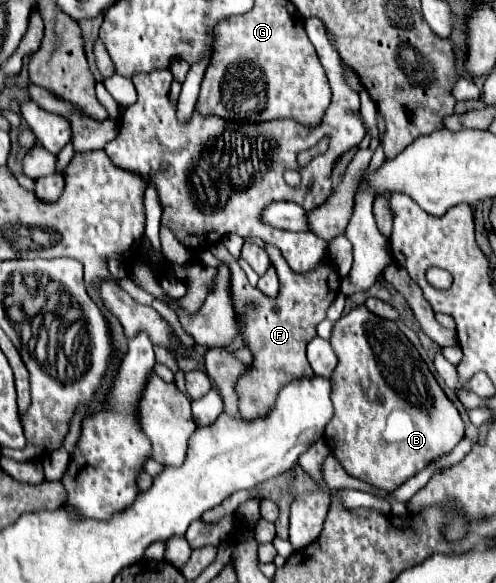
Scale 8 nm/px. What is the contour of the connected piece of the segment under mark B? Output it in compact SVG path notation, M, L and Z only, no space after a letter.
M356 307L352 309L348 315L342 315L338 321L336 321L336 327L332 331L332 339L330 339L330 345L334 349L334 353L338 355L338 367L332 375L332 385L336 385L336 389L332 391L332 403L334 403L334 417L332 421L328 423L326 427L326 443L332 451L332 455L338 459L338 463L344 467L344 471L350 475L350 477L356 477L360 481L366 481L370 485L392 485L392 487L400 487L408 477L414 477L416 473L420 473L420 469L424 469L430 461L434 461L436 457L440 455L446 455L450 453L458 443L460 439L464 437L464 423L462 423L462 417L456 409L456 405L446 397L446 393L442 391L442 387L436 383L434 375L430 373L430 369L426 367L426 363L422 361L420 353L416 351L416 347L406 339L406 335L398 329L398 325L394 321L388 321L388 319L380 319L376 317L374 313L368 311L368 307Z

